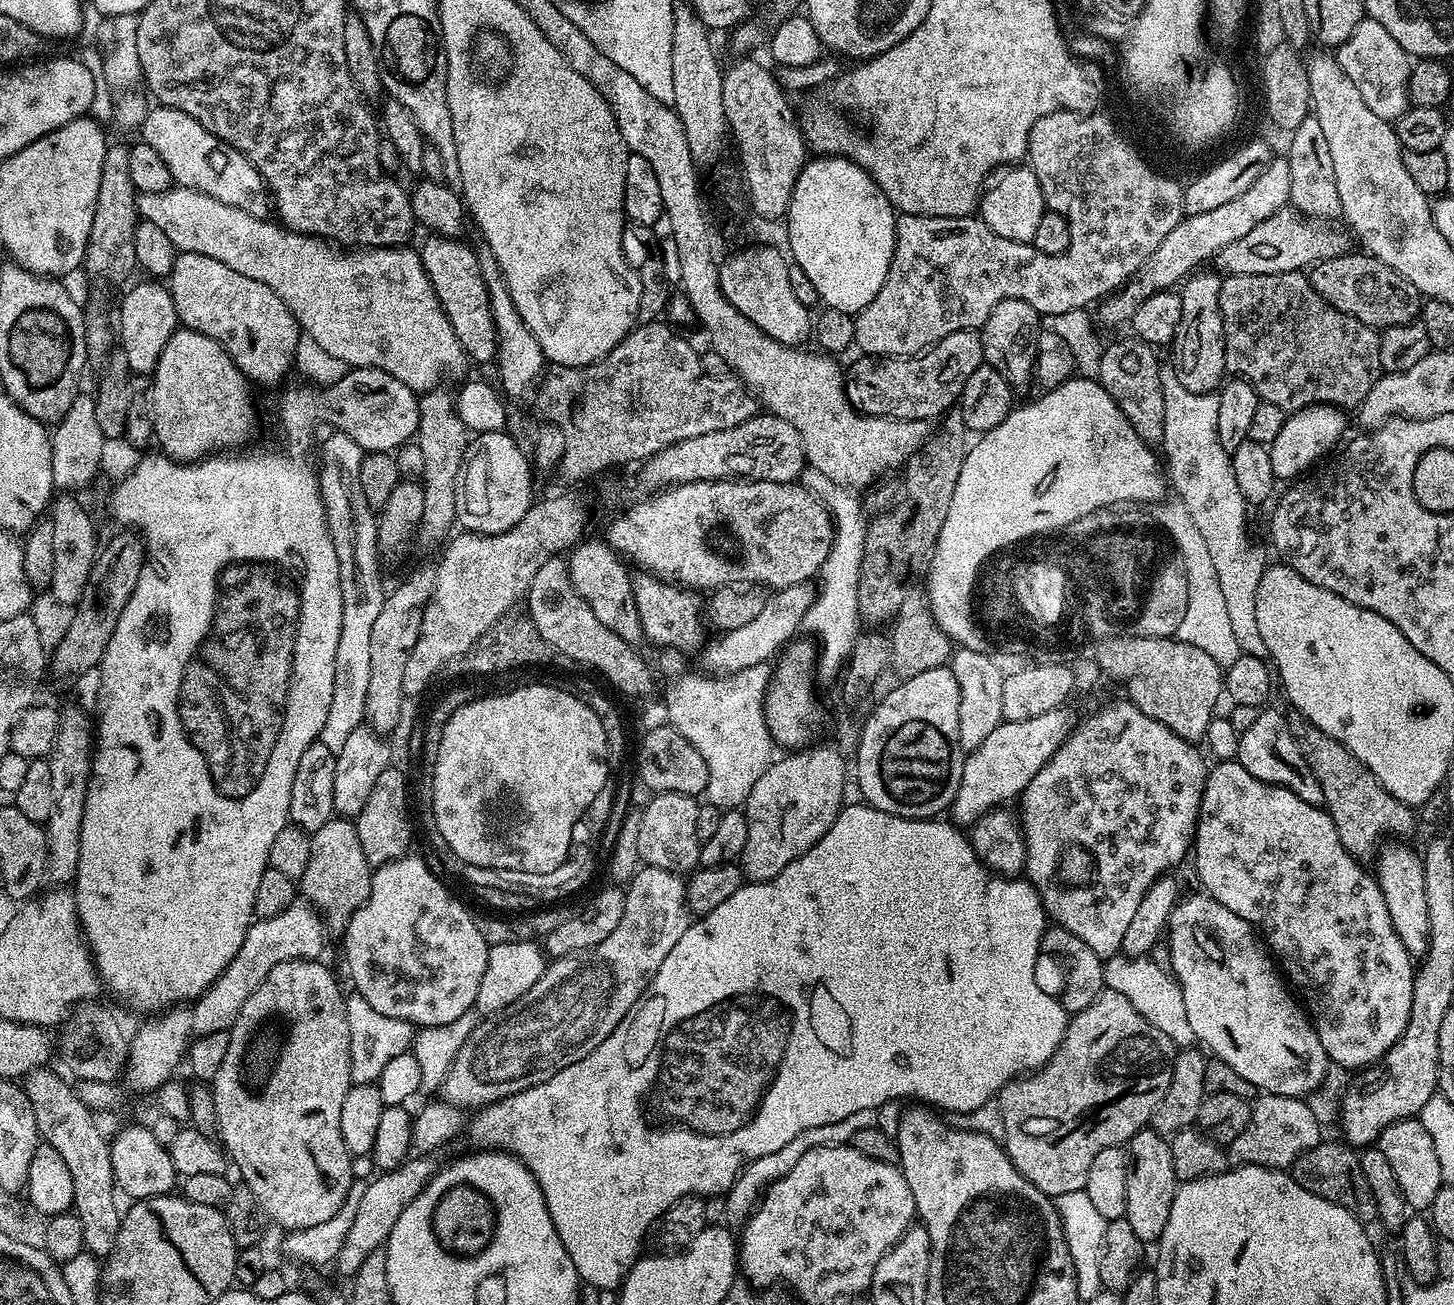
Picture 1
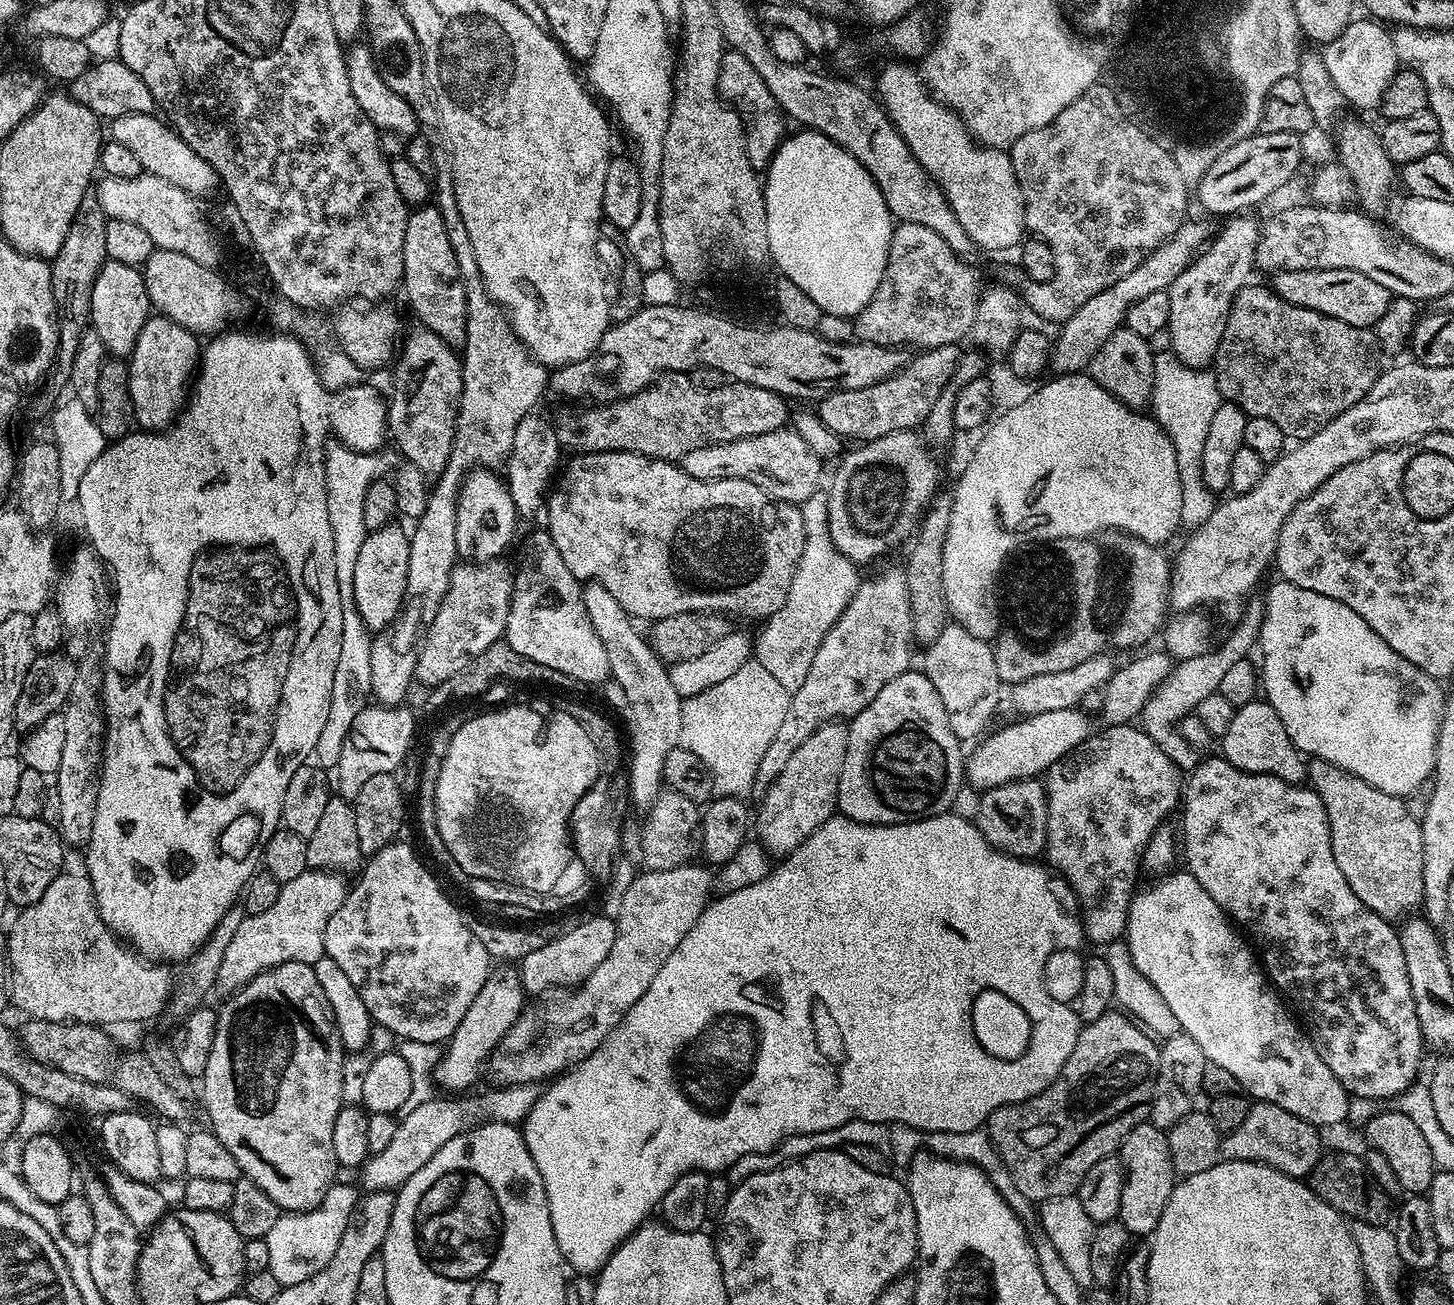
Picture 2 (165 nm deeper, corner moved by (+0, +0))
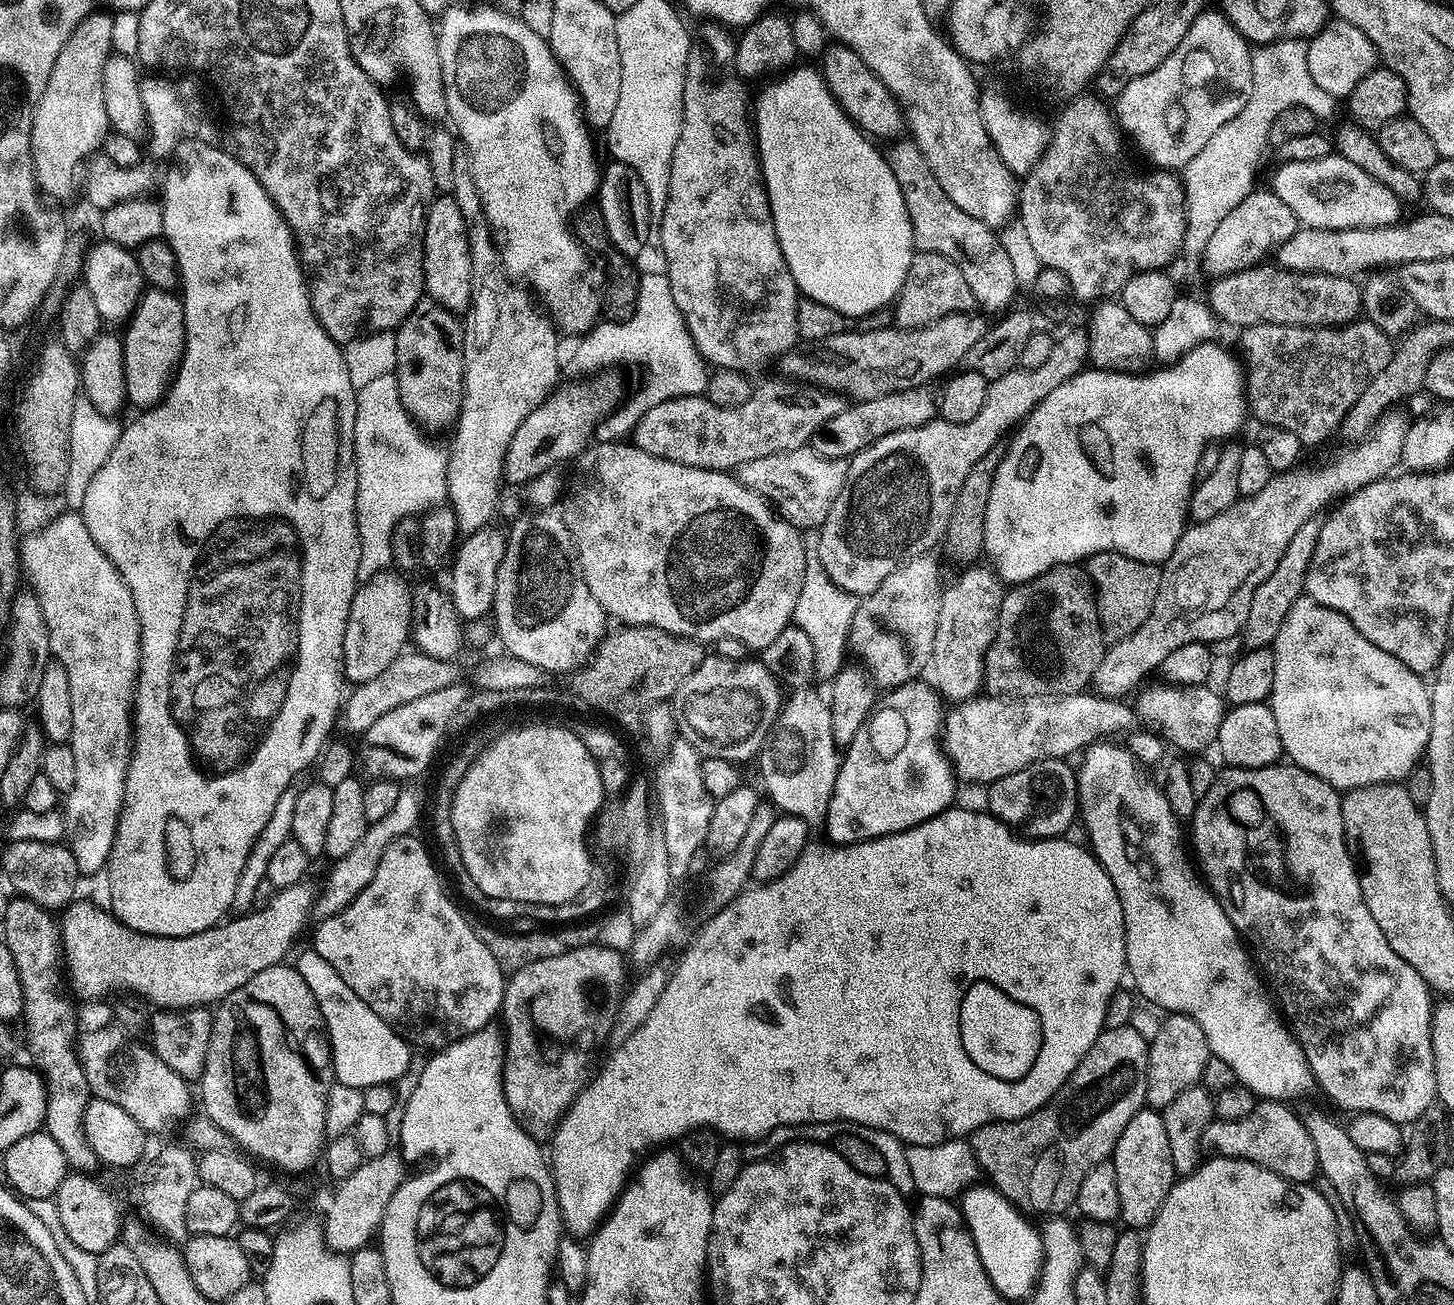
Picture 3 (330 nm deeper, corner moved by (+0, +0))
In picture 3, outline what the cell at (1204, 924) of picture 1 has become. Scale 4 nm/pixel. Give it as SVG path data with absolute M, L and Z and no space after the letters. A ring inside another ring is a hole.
M1116 742L1090 744L1083 749L1082 755L1079 757L1079 760L1081 759L1080 768L1078 764L1078 775L1076 777L1078 820L1081 825L1084 823L1084 832L1088 835L1088 840L1086 839L1087 847L1092 855L1096 857L1097 862L1104 867L1106 874L1110 874L1110 882L1114 882L1114 890L1118 890L1118 902L1122 902L1122 918L1126 930L1126 958L1128 959L1126 972L1130 980L1132 976L1133 982L1136 983L1137 989L1135 988L1135 991L1137 993L1140 991L1150 1003L1165 1008L1163 1010L1165 1013L1180 1012L1184 1016L1192 1016L1198 1022L1198 1026L1202 1026L1202 1034L1206 1034L1209 1053L1222 1058L1222 1062L1227 1062L1230 1070L1234 1070L1237 1081L1246 1085L1257 1098L1284 1102L1289 1099L1287 1096L1298 1096L1306 1091L1308 1087L1311 1089L1314 1084L1312 1071L1302 1054L1300 1044L1297 1043L1296 1037L1292 1035L1287 1023L1282 1019L1281 1013L1274 1007L1273 1001L1270 999L1269 989L1266 987L1261 973L1254 967L1253 957L1250 955L1244 941L1241 940L1240 933L1230 922L1226 910L1222 910L1222 906L1216 900L1216 895L1212 893L1211 888L1202 879L1201 873L1194 867L1193 861L1190 859L1189 849L1186 847L1185 833L1184 836L1180 833L1181 821L1174 814L1174 810L1170 810L1170 802L1166 798L1163 787L1157 781L1155 784L1147 776L1149 773L1134 758L1134 754L1129 748L1123 743L1112 743Z

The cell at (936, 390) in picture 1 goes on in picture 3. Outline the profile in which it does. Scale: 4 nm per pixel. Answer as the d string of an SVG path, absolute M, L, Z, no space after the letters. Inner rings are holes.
M927 387L911 388L886 394L882 398L849 403L842 410L842 414L834 414L830 422L826 422L812 435L810 446L827 460L848 460L859 454L863 448L869 448L874 442L878 442L878 438L886 438L886 434L928 424L938 416L937 397L931 396L928 391Z

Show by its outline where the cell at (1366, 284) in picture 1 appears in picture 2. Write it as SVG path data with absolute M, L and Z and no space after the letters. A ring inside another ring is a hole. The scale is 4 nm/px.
M1286 270L1277 271L1270 281L1270 287L1277 296L1282 297L1299 308L1318 310L1318 314L1326 314L1330 318L1338 318L1338 322L1346 322L1350 326L1372 328L1388 312L1388 307L1394 303L1394 297L1386 286L1374 282L1374 278L1366 278L1366 274L1358 274L1358 270Z

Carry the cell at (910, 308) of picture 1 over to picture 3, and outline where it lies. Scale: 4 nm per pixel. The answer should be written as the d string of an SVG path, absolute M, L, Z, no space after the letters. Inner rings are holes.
M917 251L912 258L912 265L900 288L900 294L894 301L896 324L902 328L921 328L938 318L946 318L955 312L965 311L966 289L962 270L937 252Z

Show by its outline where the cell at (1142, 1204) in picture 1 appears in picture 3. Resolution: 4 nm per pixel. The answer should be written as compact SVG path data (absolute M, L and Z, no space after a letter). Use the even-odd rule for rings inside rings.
M1147 1106L1141 1108L1130 1122L1126 1122L1126 1130L1122 1130L1122 1138L1118 1138L1110 1159L1118 1178L1119 1223L1124 1228L1151 1228L1158 1210L1162 1210L1162 1202L1166 1202L1178 1179L1174 1158L1170 1158L1170 1142L1166 1138L1163 1115Z

